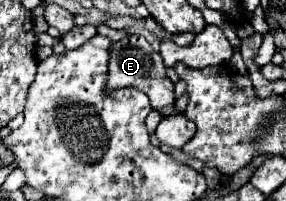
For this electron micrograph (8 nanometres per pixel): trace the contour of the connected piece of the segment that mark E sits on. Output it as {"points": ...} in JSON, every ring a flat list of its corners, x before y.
{"points":[[130,35,130,39,122,39,122,41,114,43,114,47,112,47,106,91,114,91,120,87,136,87,136,89,144,91,152,101,152,109,156,109,164,117,182,113,182,111,176,111,174,83,166,75,166,67,162,63,160,53,142,35]]}

